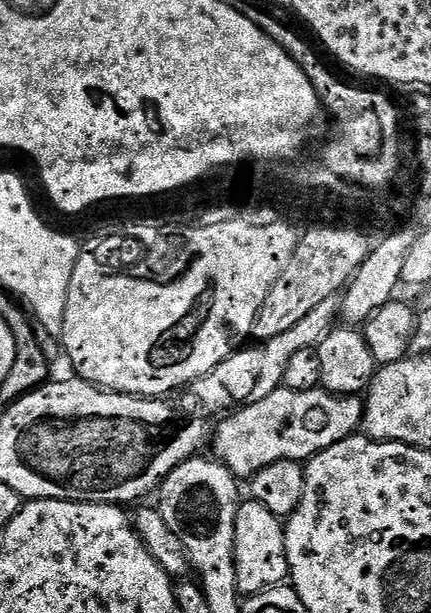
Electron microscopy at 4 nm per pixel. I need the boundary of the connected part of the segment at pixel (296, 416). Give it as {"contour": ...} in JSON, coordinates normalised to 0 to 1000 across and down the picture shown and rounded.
{"contour":[[[650,631],[633,644],[615,644],[606,657],[561,662],[497,695],[497,744],[557,781],[592,778],[624,755],[710,755],[754,736],[754,729],[773,729],[773,723],[817,711],[840,695],[845,666],[845,649],[833,644],[763,641],[747,631],[726,638]]]}

